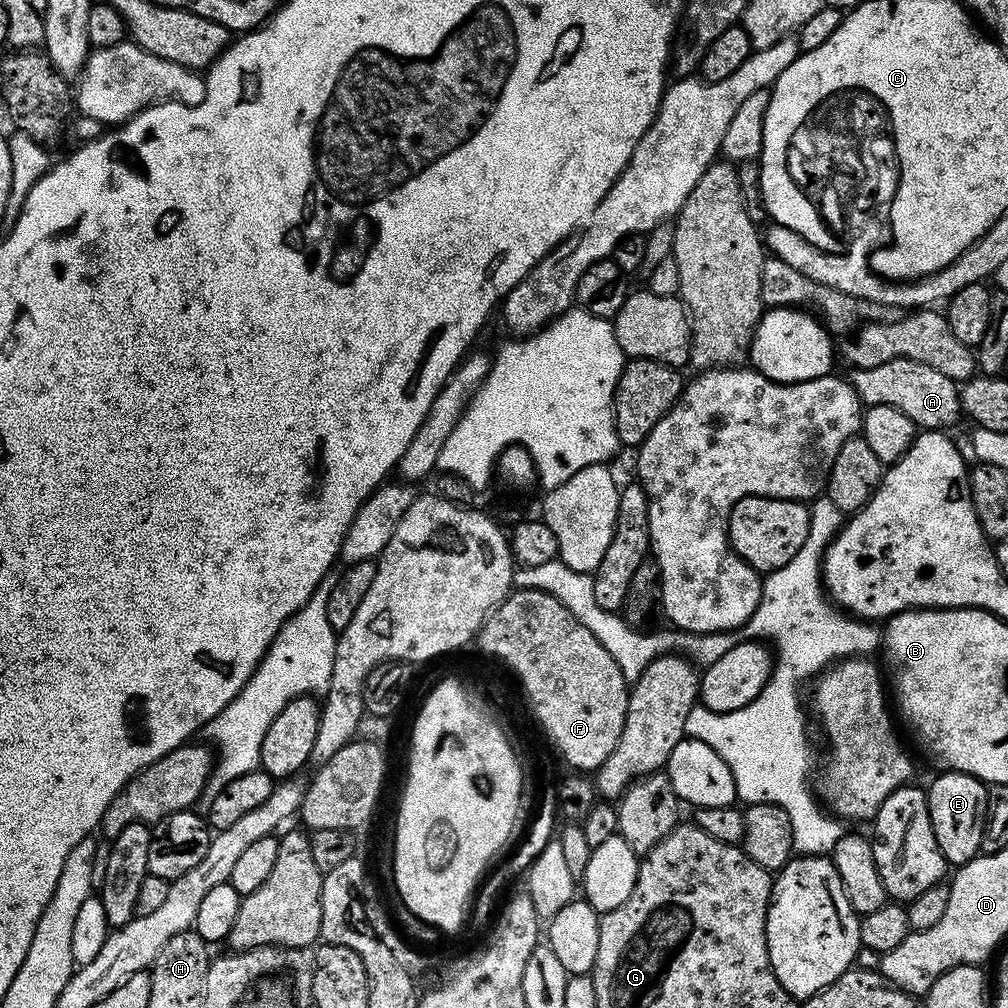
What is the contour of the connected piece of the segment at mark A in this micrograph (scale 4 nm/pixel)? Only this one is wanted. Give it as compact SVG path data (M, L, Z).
M906 358L887 360L873 368L856 368L850 376L850 382L860 395L860 403L865 406L885 404L902 410L920 430L948 430L956 419L962 416L960 405L960 388L957 381L938 374L934 366L914 362Z

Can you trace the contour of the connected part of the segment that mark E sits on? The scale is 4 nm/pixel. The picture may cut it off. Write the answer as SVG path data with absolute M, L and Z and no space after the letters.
M944 770L941 773L941 776L932 785L927 785L926 788L928 793L928 813L930 814L930 822L934 826L934 838L949 865L969 864L975 856L981 855L980 843L984 837L984 822L990 807L988 799L989 785L985 781L979 780L977 776L971 776L965 772Z

